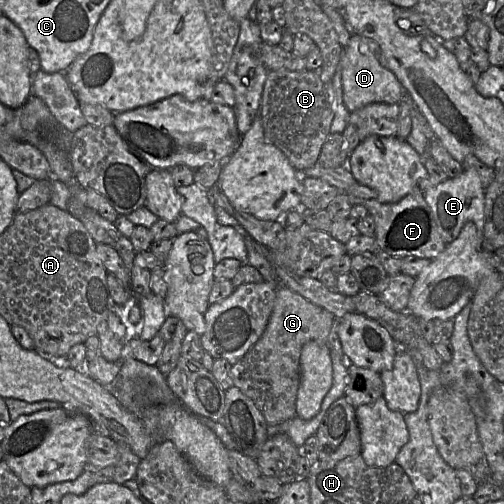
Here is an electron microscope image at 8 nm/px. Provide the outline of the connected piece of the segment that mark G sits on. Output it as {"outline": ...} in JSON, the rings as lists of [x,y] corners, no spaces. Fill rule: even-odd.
{"outline":[[[278,286],[275,295],[272,313],[262,336],[231,366],[234,386],[254,402],[268,425],[278,425],[297,416],[302,348],[309,341],[327,343],[337,321],[333,314],[286,287]]]}

